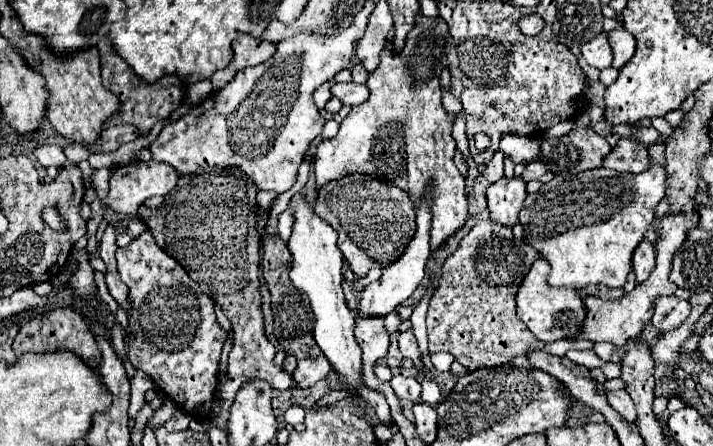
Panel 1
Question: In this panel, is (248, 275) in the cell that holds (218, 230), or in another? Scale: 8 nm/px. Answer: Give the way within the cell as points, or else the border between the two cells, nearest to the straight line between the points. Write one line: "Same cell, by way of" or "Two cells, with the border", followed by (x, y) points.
Same cell, by way of (233, 251)

